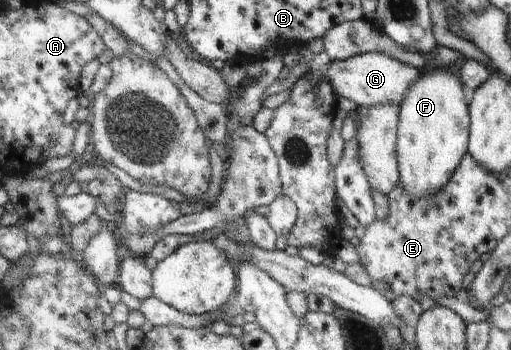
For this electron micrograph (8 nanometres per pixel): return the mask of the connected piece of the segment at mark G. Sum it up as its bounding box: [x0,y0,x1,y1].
[325,52,419,107]

